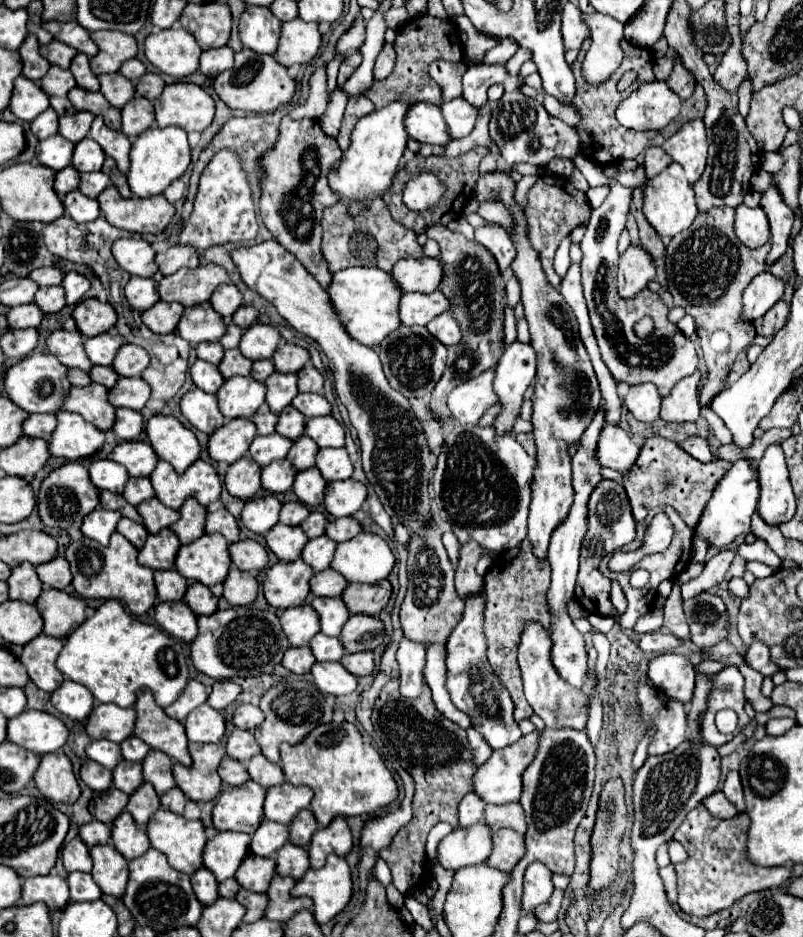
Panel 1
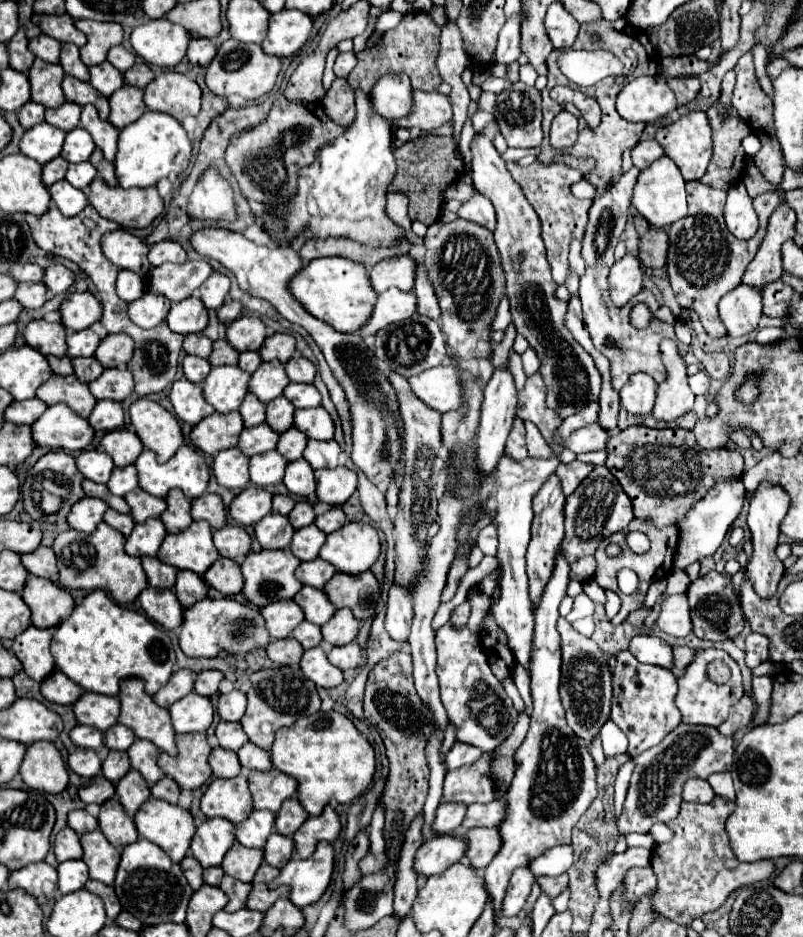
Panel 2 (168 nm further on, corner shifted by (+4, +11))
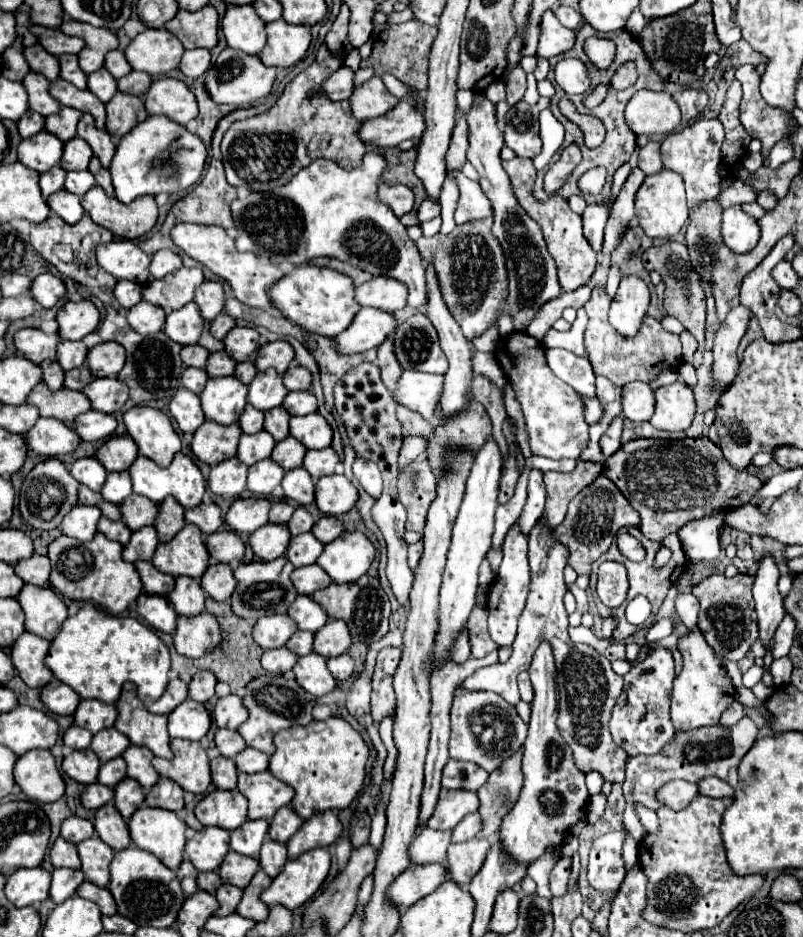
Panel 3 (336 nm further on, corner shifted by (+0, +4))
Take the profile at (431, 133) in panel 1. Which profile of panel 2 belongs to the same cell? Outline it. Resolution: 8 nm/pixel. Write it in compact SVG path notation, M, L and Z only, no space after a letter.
M386 73L374 83L368 99L380 117L394 119L410 113L410 91L406 73Z

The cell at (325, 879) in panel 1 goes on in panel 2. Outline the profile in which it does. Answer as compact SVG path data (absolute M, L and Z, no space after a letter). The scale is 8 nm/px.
M320 841L316 851L308 859L292 857L282 869L280 875L270 883L270 887L288 885L290 895L288 899L296 907L306 907L316 903L322 893L326 891L334 867L334 849L330 843Z

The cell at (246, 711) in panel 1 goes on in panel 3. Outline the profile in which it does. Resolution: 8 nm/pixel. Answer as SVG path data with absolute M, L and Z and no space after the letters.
M230 694L226 698L220 698L214 708L214 722L218 728L232 728L236 730L240 724L244 724L248 718L248 710L242 704L242 698L236 694Z

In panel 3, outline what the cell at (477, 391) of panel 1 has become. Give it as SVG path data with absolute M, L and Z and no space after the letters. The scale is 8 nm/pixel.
M404 370L402 378L398 380L394 398L406 408L424 416L426 420L432 420L436 406L440 404L442 384L444 384L444 376Z

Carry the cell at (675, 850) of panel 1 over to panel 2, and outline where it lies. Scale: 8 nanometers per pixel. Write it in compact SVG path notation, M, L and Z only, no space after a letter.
M656 823L656 825L652 825L650 835L654 837L656 843L662 843L662 841L668 841L668 837L670 837L672 833L670 833L670 829L668 829L664 823Z

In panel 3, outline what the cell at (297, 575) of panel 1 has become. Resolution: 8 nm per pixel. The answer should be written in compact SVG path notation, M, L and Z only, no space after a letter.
M284 556L270 560L270 562L254 560L250 564L240 564L234 570L234 576L238 580L238 588L230 598L234 614L244 620L250 620L250 622L256 622L258 618L266 616L266 614L284 614L286 608L290 608L290 604L298 596L292 580L290 580L292 570L294 570L294 566Z

